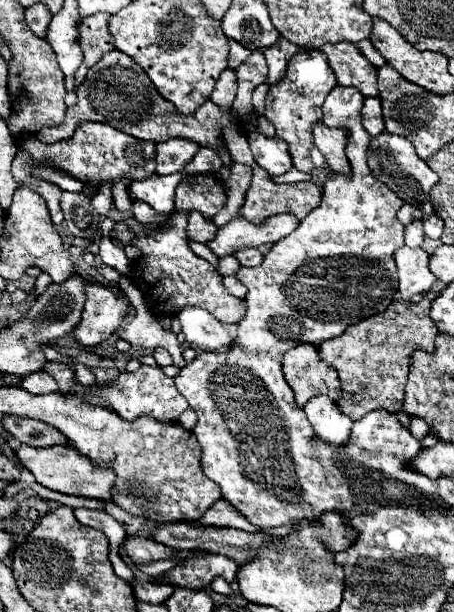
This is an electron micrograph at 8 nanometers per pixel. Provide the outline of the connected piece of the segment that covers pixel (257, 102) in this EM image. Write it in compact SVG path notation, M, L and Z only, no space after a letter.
M267 83L255 87L253 91L252 105L254 107L254 112L259 116L262 116L265 112L265 95L267 95L267 91L269 91L269 85L267 85Z

